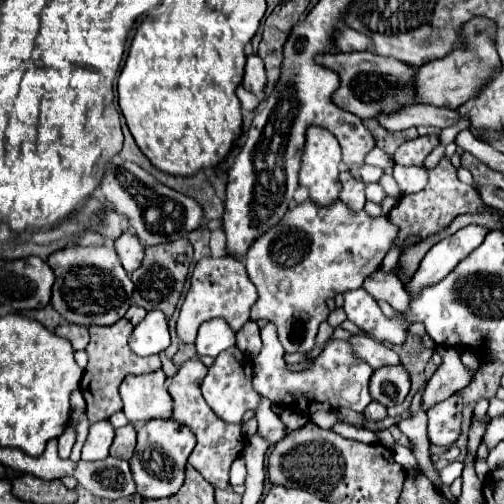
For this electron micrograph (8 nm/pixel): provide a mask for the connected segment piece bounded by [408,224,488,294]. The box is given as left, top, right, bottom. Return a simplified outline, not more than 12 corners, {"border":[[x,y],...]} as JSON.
{"border":[[470,224],[432,246],[408,292],[440,282],[482,244],[488,228]]}

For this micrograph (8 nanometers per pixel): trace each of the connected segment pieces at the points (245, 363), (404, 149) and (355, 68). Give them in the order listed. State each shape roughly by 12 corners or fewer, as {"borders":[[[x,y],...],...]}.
{"borders":[[[236,346],[218,354],[202,382],[224,422],[242,422],[260,394],[252,360]],[[436,134],[404,142],[393,156],[396,164],[422,166],[440,144]],[[374,52],[320,54],[332,102],[358,118],[416,102],[416,68]]]}

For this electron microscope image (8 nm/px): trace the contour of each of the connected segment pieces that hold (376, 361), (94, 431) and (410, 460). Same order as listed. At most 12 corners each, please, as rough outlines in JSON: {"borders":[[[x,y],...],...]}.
{"borders":[[[362,334],[352,336],[354,354],[372,368],[400,364],[392,348]],[[108,420],[90,424],[82,460],[104,460],[114,440]],[[394,444],[390,450],[402,468],[422,472],[410,448]]]}

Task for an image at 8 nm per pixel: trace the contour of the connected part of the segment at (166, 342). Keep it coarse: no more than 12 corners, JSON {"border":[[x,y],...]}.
{"border":[[152,310],[130,334],[138,356],[160,354],[170,346],[168,320]]}

